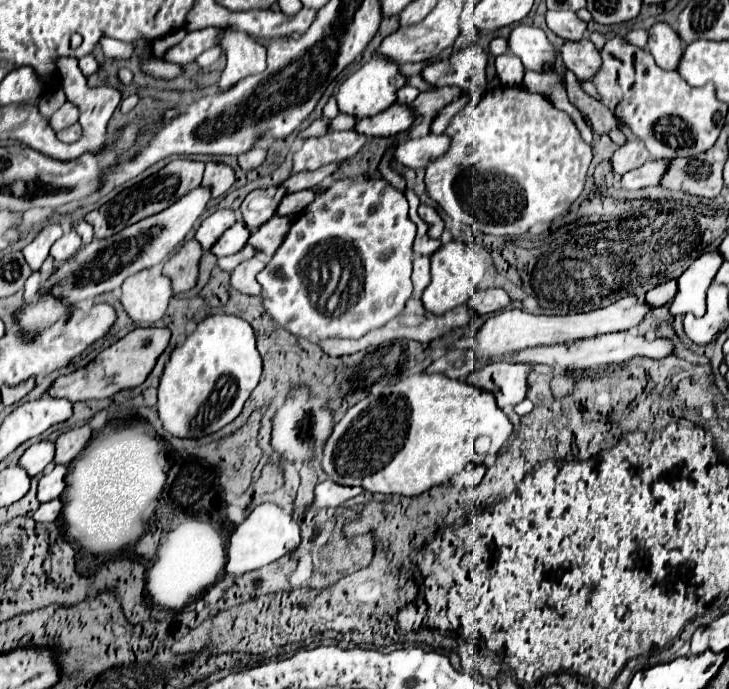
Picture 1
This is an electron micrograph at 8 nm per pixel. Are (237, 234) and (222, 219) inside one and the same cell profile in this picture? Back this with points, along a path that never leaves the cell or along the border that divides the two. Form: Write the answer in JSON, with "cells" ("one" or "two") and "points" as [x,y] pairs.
{"cells":"two","points":[[210,251],[219,241],[219,238],[235,224],[237,218]]}

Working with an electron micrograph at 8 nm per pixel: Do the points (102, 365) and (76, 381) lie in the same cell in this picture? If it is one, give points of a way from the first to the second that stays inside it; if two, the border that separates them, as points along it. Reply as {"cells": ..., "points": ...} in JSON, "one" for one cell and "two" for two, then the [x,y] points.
{"cells":"one","points":[[93,381]]}

